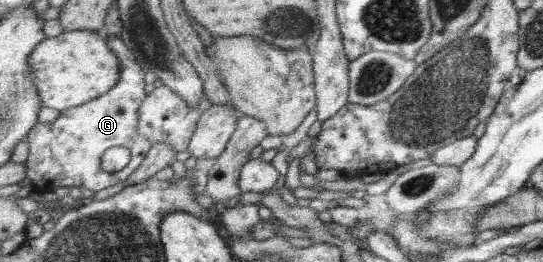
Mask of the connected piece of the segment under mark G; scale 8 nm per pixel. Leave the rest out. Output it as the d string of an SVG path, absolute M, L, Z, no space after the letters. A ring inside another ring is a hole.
M120 35L108 36L108 39L112 51L122 61L121 78L116 87L86 105L61 112L62 117L54 123L39 123L28 136L30 155L26 164L34 191L53 193L58 187L79 187L85 193L102 191L131 179L153 148L154 143L140 134L140 110L149 94L146 91L146 71ZM112 147L131 149L133 158L126 169L106 171L103 168L102 158Z

